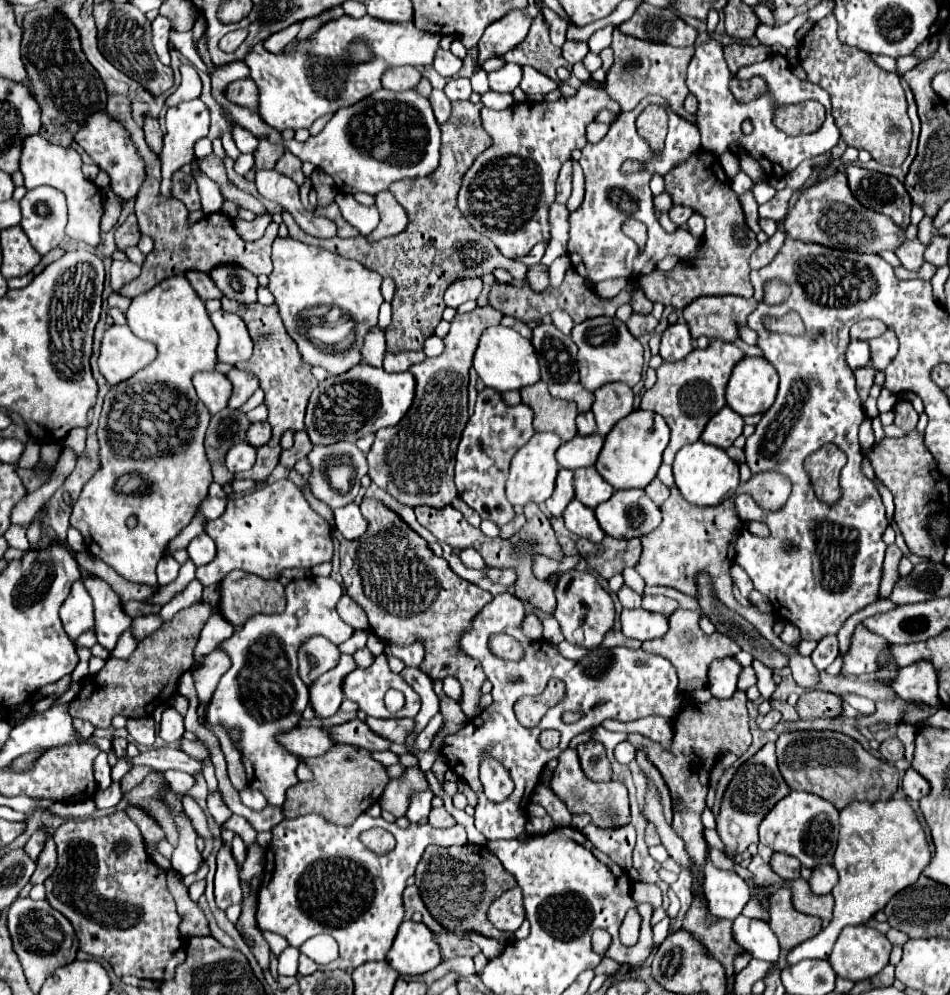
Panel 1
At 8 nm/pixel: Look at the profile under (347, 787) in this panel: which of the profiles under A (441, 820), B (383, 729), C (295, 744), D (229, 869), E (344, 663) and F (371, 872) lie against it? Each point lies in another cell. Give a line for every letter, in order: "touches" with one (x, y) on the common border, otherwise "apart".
A: apart
B: apart
C: touches (319, 755)
D: apart
E: apart
F: touches (326, 818)

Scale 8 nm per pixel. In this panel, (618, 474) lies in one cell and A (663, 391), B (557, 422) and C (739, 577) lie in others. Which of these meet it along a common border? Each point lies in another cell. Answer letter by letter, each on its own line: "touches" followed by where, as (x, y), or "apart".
A: touches (665, 422)
B: apart
C: apart

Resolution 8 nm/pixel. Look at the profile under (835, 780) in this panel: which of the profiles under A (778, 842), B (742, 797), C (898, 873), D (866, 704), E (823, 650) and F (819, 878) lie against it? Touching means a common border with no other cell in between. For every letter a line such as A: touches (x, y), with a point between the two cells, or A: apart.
A: touches (818, 795)
B: touches (779, 767)
C: touches (865, 801)
D: apart
E: apart
F: apart

